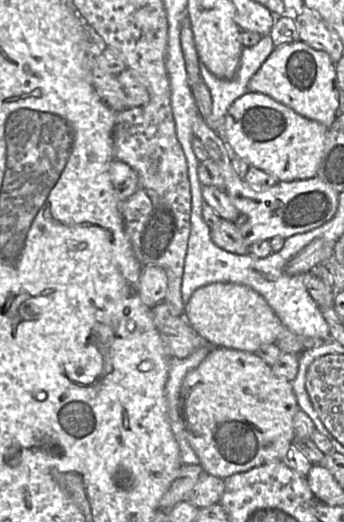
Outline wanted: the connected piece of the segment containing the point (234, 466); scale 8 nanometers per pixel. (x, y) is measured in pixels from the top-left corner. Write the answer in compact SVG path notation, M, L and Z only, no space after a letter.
M213 347L210 353L183 379L178 411L187 438L203 471L225 479L271 461L283 460L294 443L294 416L298 409L291 382L277 376L257 353Z

